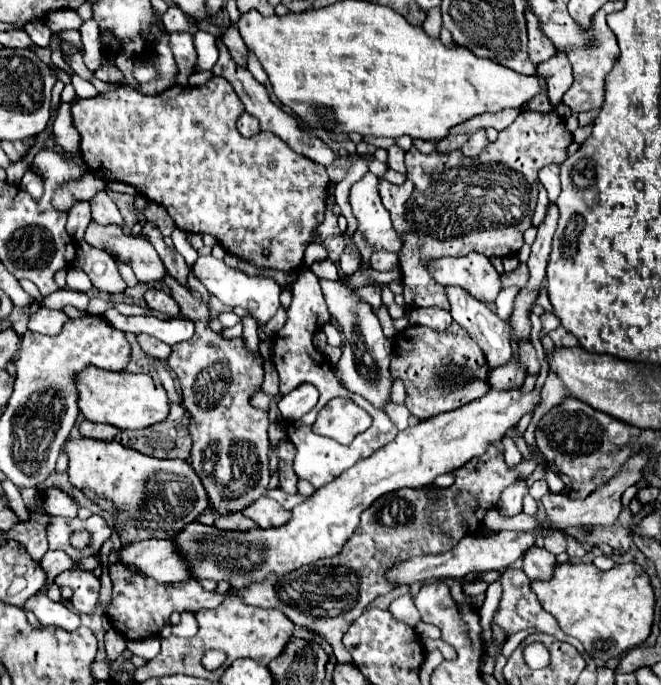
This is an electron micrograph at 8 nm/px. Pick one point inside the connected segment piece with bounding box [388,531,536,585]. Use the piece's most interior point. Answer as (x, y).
(473, 554)

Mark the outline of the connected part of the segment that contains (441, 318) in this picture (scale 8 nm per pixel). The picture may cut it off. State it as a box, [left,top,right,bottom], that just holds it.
[410,307,452,331]

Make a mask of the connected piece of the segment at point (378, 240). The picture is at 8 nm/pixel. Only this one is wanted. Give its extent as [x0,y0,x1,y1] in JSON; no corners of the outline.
[350,173,402,255]

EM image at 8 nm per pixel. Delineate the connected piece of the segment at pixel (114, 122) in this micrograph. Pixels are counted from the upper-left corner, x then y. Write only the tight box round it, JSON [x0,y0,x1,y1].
[72,77,330,273]

